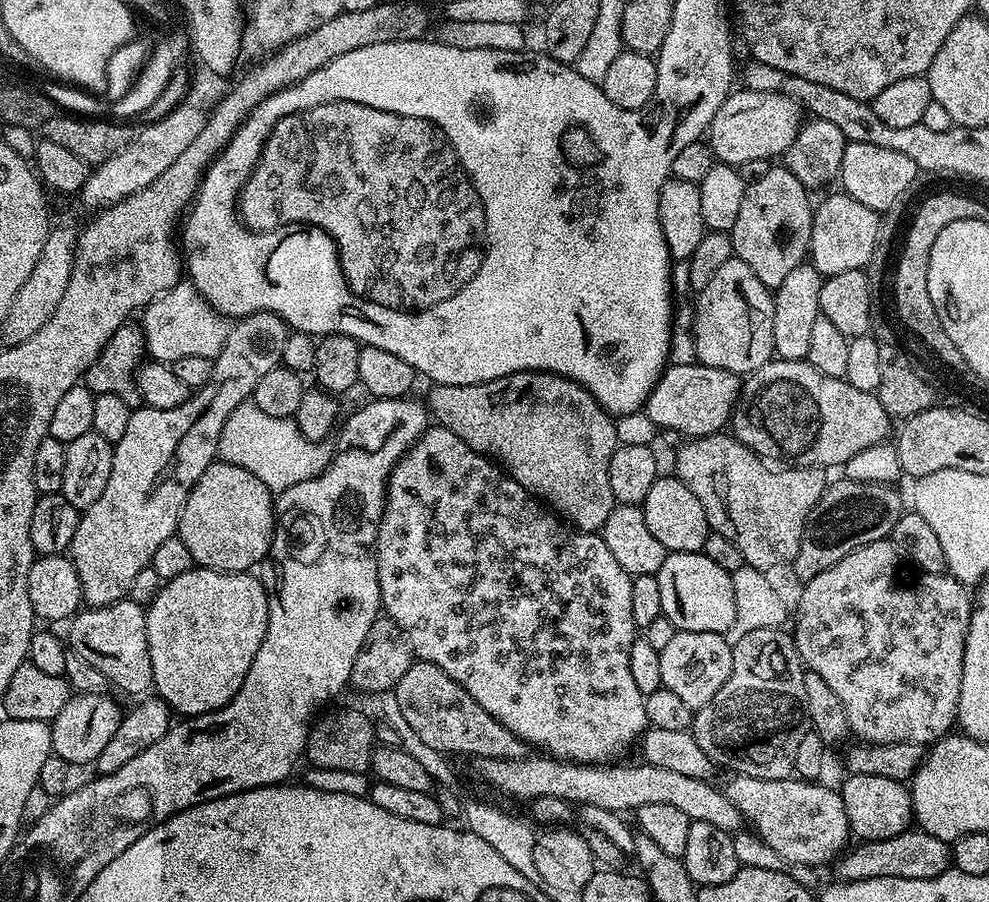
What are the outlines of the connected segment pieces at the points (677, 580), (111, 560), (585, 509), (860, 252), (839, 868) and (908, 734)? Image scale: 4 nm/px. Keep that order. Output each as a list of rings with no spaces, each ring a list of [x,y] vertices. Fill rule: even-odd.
[[[703,551],[699,552],[669,552],[662,562],[662,570],[658,570],[655,574],[658,578],[658,591],[662,594],[662,610],[664,617],[672,623],[676,629],[681,632],[719,632],[725,634],[730,630],[730,626],[734,623],[735,616],[735,600],[734,600],[734,582],[732,581],[732,573],[722,570],[722,566],[718,566],[714,562],[710,562],[710,558],[706,558]]]
[[[255,312],[250,316],[239,317],[228,329],[225,348],[212,360],[212,377],[204,388],[195,389],[195,391],[189,395],[188,400],[182,402],[182,406],[174,406],[170,410],[158,410],[157,408],[141,406],[132,411],[130,414],[130,422],[126,425],[126,434],[122,434],[122,438],[112,449],[112,465],[110,466],[110,478],[106,478],[106,490],[102,490],[102,494],[98,494],[98,502],[94,502],[89,508],[83,509],[80,521],[78,522],[78,530],[74,530],[70,559],[72,565],[78,570],[78,578],[84,588],[83,603],[85,605],[101,608],[107,604],[113,604],[114,602],[125,599],[130,590],[130,581],[132,581],[143,568],[151,565],[152,559],[154,558],[154,550],[158,550],[158,546],[162,546],[162,542],[166,542],[166,538],[177,535],[180,527],[180,515],[186,506],[186,498],[190,494],[190,490],[198,482],[198,478],[202,478],[205,470],[217,459],[218,442],[222,434],[222,426],[226,426],[226,418],[230,418],[230,414],[234,414],[234,410],[242,402],[252,399],[254,386],[258,386],[259,380],[263,378],[269,370],[281,367],[282,346],[286,346],[286,338],[288,337],[289,331],[290,329],[288,325],[285,324],[284,319],[282,319],[281,316],[275,316],[272,312]]]
[[[515,372],[509,376],[494,378],[490,382],[482,382],[481,384],[463,384],[462,386],[432,384],[429,389],[426,407],[431,419],[439,427],[450,430],[450,434],[458,434],[458,438],[462,438],[462,442],[466,442],[466,446],[470,446],[475,452],[480,453],[481,456],[488,457],[489,460],[503,468],[526,491],[532,493],[537,500],[547,505],[551,511],[567,521],[571,527],[581,532],[594,533],[599,533],[603,529],[606,518],[610,518],[610,510],[617,505],[614,494],[610,490],[610,482],[608,481],[610,458],[614,454],[616,447],[618,447],[618,439],[616,440],[617,421],[609,416],[607,410],[588,393],[588,389],[584,385],[553,372]]]
[[[836,190],[833,196],[815,205],[812,213],[812,246],[810,262],[819,270],[821,277],[846,274],[846,270],[867,269],[871,255],[875,253],[875,228],[882,223],[881,213],[854,202],[848,193]]]
[[[909,830],[885,840],[866,840],[855,846],[849,847],[847,851],[836,857],[834,867],[836,867],[835,879],[837,881],[847,882],[891,876],[928,880],[932,876],[949,871],[950,868],[949,845],[919,830]]]
[[[891,539],[870,542],[866,546],[858,546],[858,550],[850,550],[842,562],[834,562],[830,570],[822,570],[814,578],[810,578],[803,585],[800,592],[800,601],[796,604],[796,632],[794,639],[796,649],[800,655],[800,662],[809,672],[816,672],[830,690],[834,690],[838,702],[842,702],[842,710],[846,710],[846,722],[848,731],[857,741],[866,744],[889,744],[890,742],[910,742],[931,746],[938,740],[944,739],[953,731],[957,723],[956,707],[958,706],[958,694],[962,682],[962,654],[964,643],[968,633],[968,619],[972,613],[973,601],[970,592],[965,585],[960,584],[955,578],[947,574],[930,574],[920,572],[907,576],[900,569],[902,557],[893,546]]]

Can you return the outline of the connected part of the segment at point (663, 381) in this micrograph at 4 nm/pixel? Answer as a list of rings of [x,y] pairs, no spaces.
[[[699,362],[686,365],[672,364],[665,367],[658,382],[653,386],[652,393],[648,396],[646,405],[648,420],[652,424],[657,424],[657,429],[676,431],[684,438],[715,436],[723,433],[732,419],[732,407],[736,405],[736,400],[740,397],[741,383],[741,377],[737,373],[711,368]]]

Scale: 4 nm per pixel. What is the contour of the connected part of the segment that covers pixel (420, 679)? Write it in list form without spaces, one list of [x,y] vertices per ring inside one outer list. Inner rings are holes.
[[[416,660],[406,674],[396,684],[394,693],[402,717],[410,727],[426,742],[445,754],[465,752],[469,758],[522,758],[526,755],[526,745],[506,726],[502,726],[493,716],[486,714],[474,698],[450,674],[425,660]]]

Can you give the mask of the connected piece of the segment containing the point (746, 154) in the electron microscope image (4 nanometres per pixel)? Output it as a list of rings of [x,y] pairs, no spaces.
[[[736,90],[724,99],[718,114],[714,114],[706,142],[712,148],[713,157],[722,164],[738,166],[742,162],[754,162],[754,158],[771,161],[772,156],[783,157],[801,123],[802,109],[790,98],[782,94]]]

